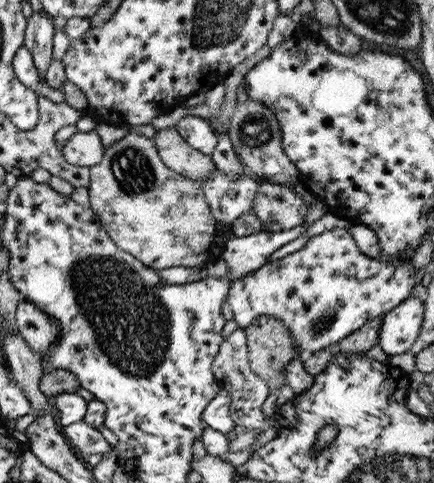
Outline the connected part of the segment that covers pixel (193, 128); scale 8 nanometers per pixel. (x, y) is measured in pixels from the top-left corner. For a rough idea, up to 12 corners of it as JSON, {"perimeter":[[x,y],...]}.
{"perimeter":[[183,116],[174,125],[189,147],[210,155],[216,132],[208,120]]}

